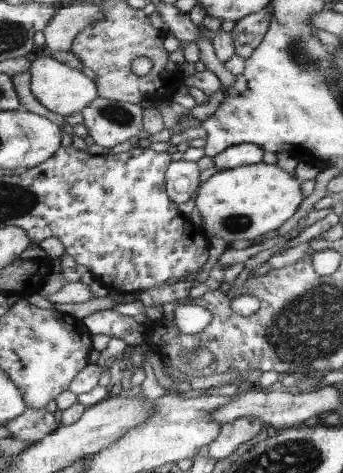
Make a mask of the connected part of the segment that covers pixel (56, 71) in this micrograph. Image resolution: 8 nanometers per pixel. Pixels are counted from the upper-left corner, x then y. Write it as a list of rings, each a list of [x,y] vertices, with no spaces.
[[[42,56],[31,62],[29,73],[31,76],[30,90],[38,102],[64,118],[82,111],[99,96],[99,88],[94,79],[90,79],[82,71],[73,69],[70,65],[54,60],[50,56]]]

